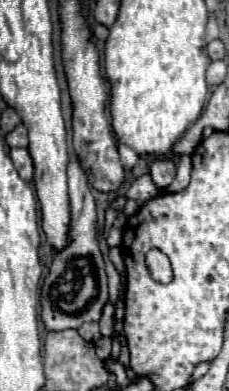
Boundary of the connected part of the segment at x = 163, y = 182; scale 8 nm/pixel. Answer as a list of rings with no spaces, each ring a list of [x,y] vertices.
[[[155,158],[151,162],[151,178],[159,188],[167,188],[173,182],[175,172],[177,172],[175,162],[169,158]]]

